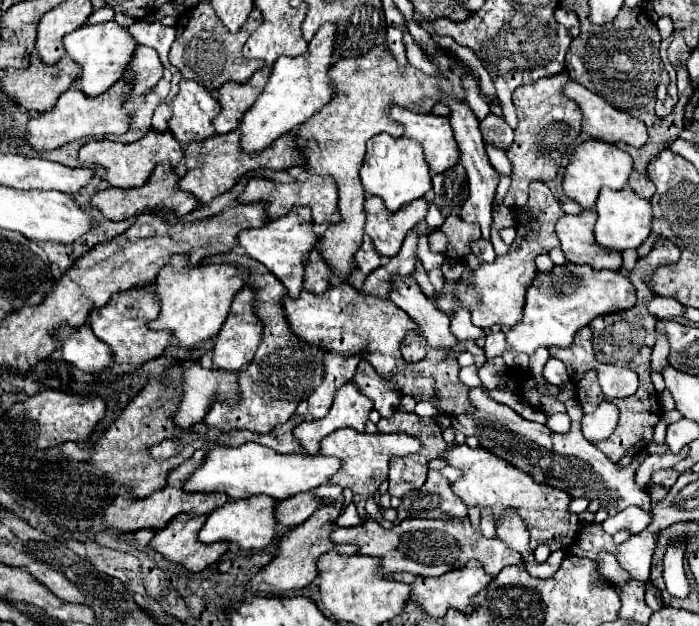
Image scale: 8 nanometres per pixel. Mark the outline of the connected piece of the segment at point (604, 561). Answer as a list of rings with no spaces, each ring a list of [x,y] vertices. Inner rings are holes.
[[[599,554],[599,556],[601,556],[601,562],[597,562],[597,566],[599,566],[601,574],[603,574],[609,582],[619,584],[619,586],[625,586],[625,584],[631,580],[629,572],[623,570],[623,568],[619,566],[619,562],[615,562],[615,558],[611,558],[611,554]]]

